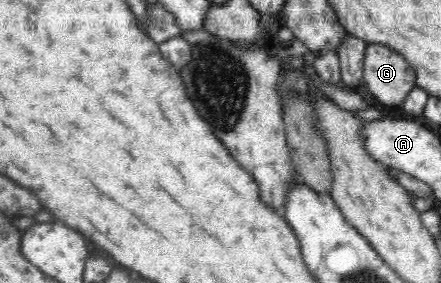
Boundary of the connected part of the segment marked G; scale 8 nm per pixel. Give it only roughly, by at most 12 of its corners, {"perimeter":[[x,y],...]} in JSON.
{"perimeter":[[367,44],[363,81],[381,103],[401,104],[417,87],[403,55]]}

